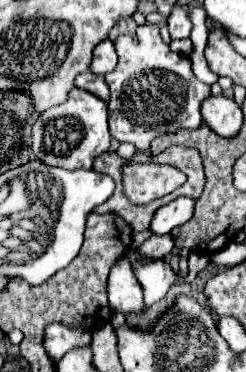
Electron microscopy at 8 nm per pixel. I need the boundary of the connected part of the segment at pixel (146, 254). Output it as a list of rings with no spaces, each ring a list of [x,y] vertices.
[[[171,234],[151,236],[151,238],[147,238],[147,240],[137,248],[141,260],[161,260],[161,258],[165,258],[171,250],[173,250],[173,238],[171,238]]]

